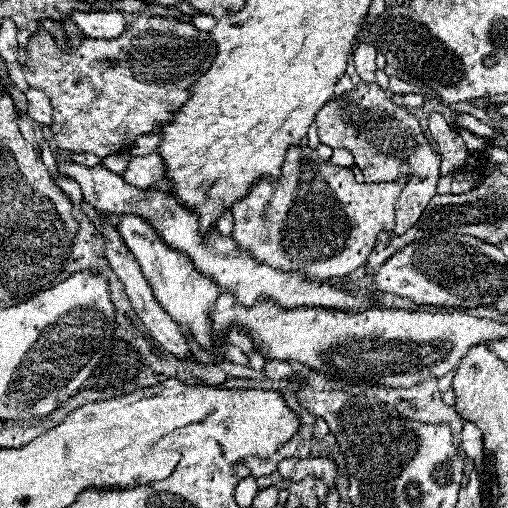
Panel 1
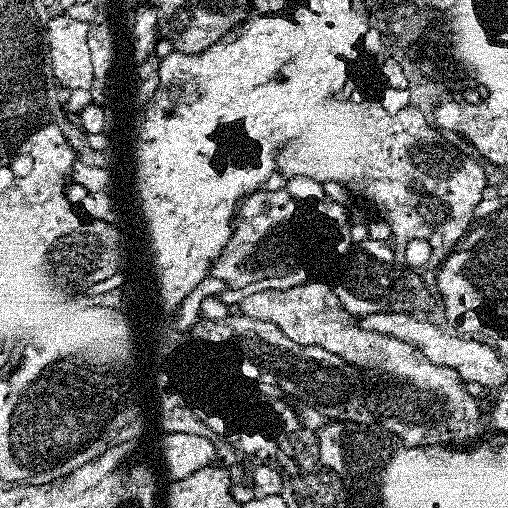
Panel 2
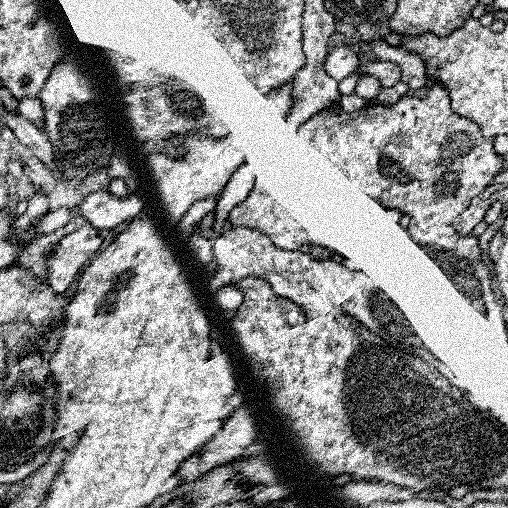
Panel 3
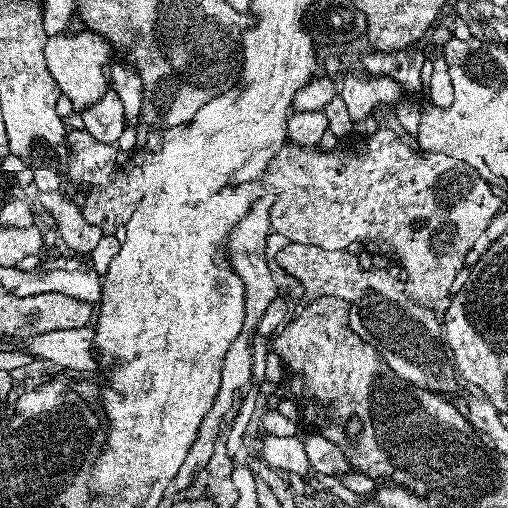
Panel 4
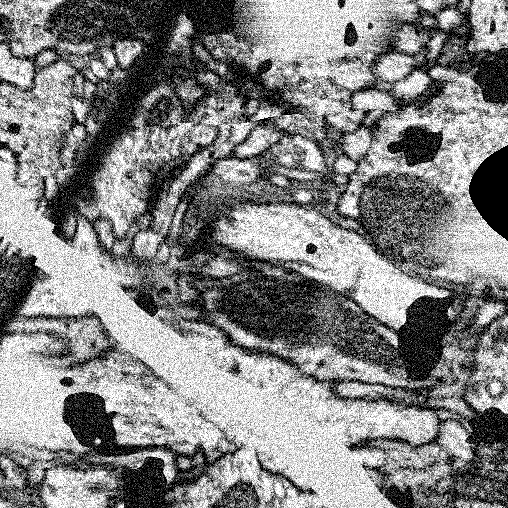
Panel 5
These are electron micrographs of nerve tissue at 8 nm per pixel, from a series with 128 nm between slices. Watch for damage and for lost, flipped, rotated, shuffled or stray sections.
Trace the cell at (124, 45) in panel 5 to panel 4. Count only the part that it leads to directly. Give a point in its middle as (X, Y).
(317, 95)

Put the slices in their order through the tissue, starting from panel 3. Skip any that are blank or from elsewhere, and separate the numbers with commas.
3, 4, 2, 1, 5

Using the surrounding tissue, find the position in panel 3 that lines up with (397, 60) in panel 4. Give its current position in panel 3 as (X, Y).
(443, 33)

